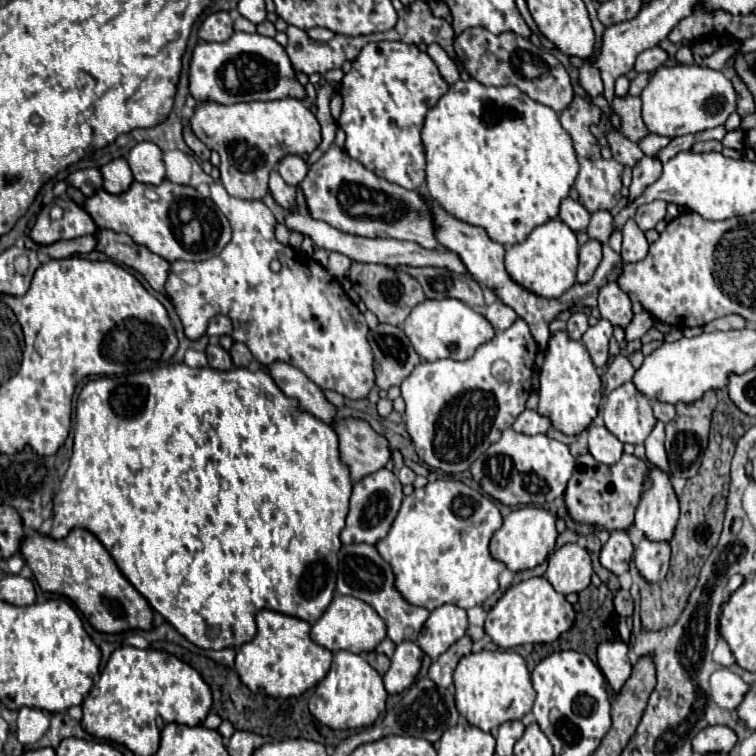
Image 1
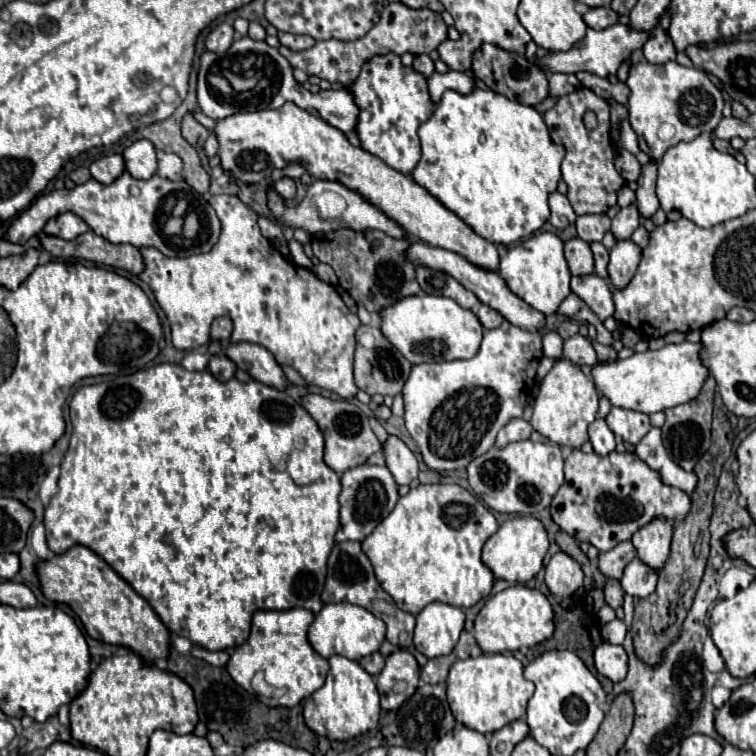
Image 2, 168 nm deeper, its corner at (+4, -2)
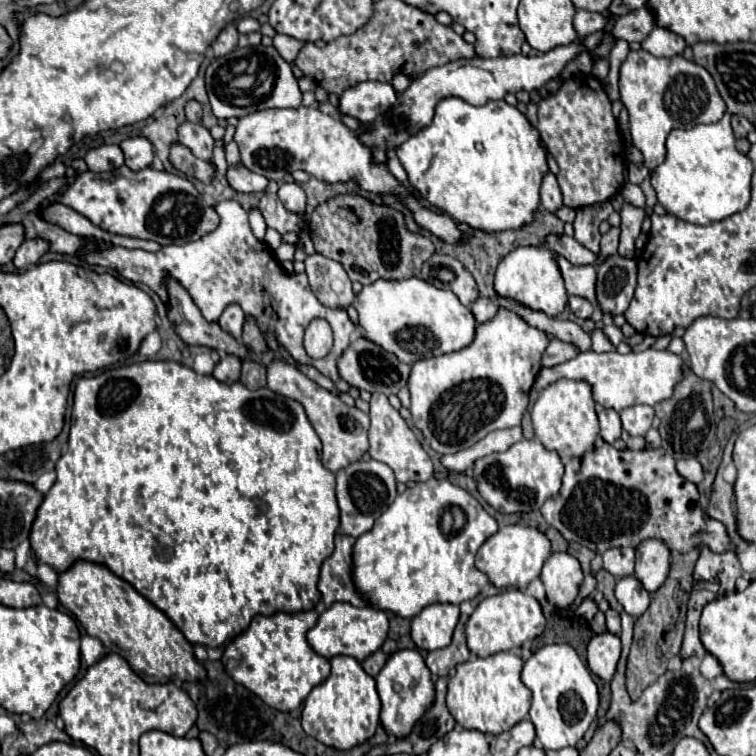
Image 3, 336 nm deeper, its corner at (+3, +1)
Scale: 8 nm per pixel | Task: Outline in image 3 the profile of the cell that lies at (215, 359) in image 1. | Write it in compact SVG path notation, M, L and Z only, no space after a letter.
M229 354L223 356L221 362L215 366L213 376L215 376L219 382L225 382L225 384L237 382L239 376L241 376L241 358L229 356Z

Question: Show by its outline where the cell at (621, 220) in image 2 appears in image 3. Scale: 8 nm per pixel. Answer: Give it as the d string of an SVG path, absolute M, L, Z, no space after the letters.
M611 228L603 238L601 238L601 250L599 250L599 254L597 254L597 260L595 260L595 264L599 266L605 258L609 258L609 256L613 256L615 252L617 252L617 246L619 246L619 228Z

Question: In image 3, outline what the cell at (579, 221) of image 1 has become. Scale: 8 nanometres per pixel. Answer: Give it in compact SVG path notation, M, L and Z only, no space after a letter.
M547 172L547 174L543 176L543 182L541 182L541 204L543 204L549 212L555 212L559 206L563 206L557 180L555 180L555 176L553 176L551 172Z

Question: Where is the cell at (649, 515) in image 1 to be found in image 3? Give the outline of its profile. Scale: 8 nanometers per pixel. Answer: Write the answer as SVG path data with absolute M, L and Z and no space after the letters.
M643 540L637 546L637 562L635 562L635 578L643 584L643 588L653 594L659 590L669 574L669 550L659 540Z

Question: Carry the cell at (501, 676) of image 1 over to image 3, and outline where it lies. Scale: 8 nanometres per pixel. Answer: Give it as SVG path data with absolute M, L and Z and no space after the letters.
M499 652L489 658L475 658L459 664L455 676L449 680L447 686L447 708L457 720L457 724L469 730L479 730L483 734L501 734L511 730L523 718L527 718L531 706L531 690L521 682L521 668L523 660L513 652Z

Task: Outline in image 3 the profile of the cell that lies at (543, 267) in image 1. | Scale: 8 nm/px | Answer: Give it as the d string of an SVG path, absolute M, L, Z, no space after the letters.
M539 246L517 248L511 254L507 254L497 266L493 288L499 296L511 298L531 310L545 312L551 318L559 316L567 306L567 292L563 286L563 278L559 274L559 266L555 262L555 254Z

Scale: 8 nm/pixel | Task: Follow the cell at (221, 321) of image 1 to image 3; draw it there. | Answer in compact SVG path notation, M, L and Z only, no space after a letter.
M229 304L217 322L225 332L229 332L233 338L239 340L241 330L243 330L243 322L245 322L245 312L241 310L239 304Z

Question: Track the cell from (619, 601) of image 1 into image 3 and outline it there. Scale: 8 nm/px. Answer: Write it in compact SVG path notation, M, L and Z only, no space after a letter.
M599 570L597 574L595 574L595 578L597 578L597 590L599 592L603 592L603 596L605 596L605 600L607 602L611 602L615 596L613 596L613 588L615 588L615 578L611 576L611 574L607 574L607 570Z

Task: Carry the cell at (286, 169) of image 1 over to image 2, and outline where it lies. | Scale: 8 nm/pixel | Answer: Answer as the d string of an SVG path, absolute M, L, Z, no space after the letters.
M282 177L274 183L274 191L284 199L292 199L296 195L296 183L290 177Z

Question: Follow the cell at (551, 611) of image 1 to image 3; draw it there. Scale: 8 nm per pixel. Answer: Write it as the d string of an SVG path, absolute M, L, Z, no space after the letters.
M509 588L501 594L485 598L475 608L475 612L471 614L471 618L465 624L465 638L467 638L467 646L473 654L487 658L497 652L519 648L525 640L537 638L543 632L543 628L545 628L545 616L541 612L539 602L521 590Z

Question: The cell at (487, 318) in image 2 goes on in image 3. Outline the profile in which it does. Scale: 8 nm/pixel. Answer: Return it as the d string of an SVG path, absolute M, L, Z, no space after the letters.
M479 296L479 298L473 302L471 312L473 312L475 320L481 324L481 322L489 322L489 320L491 320L491 318L497 314L497 306L495 306L495 304L493 304L489 298Z

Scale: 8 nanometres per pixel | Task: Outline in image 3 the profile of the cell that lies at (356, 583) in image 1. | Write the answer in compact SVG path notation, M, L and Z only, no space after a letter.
M337 534L333 554L321 564L319 592L323 596L325 606L331 606L333 602L349 602L353 606L365 606L367 604L357 594L353 580L351 580L353 544L355 544L353 536Z

